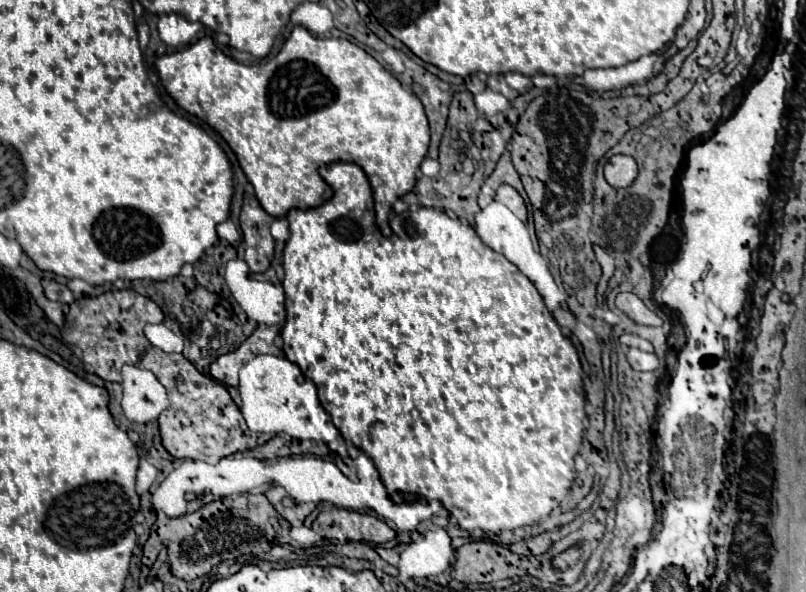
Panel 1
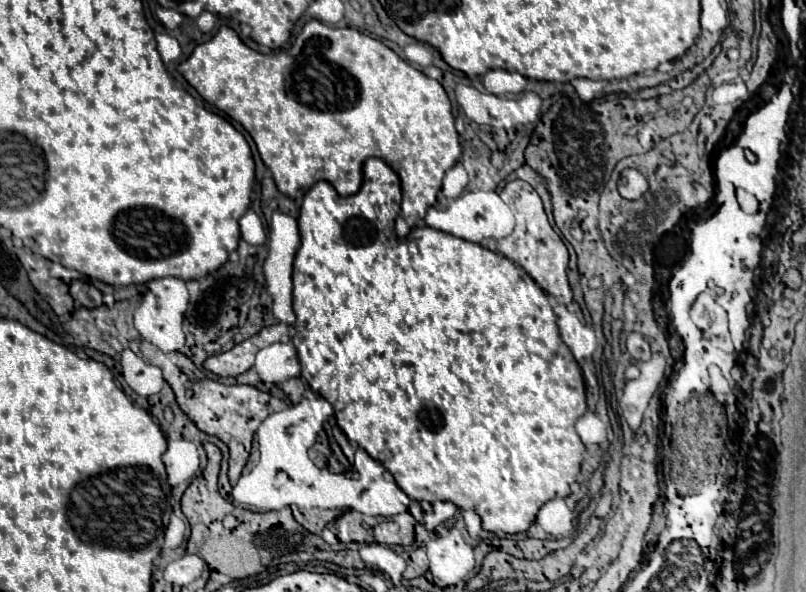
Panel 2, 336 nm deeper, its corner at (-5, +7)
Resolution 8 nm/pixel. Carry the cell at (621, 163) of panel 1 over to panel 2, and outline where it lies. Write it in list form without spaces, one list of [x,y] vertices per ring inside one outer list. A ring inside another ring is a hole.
[[[627,168],[625,172],[621,172],[619,178],[619,194],[625,200],[637,200],[647,192],[647,178],[633,168]]]

